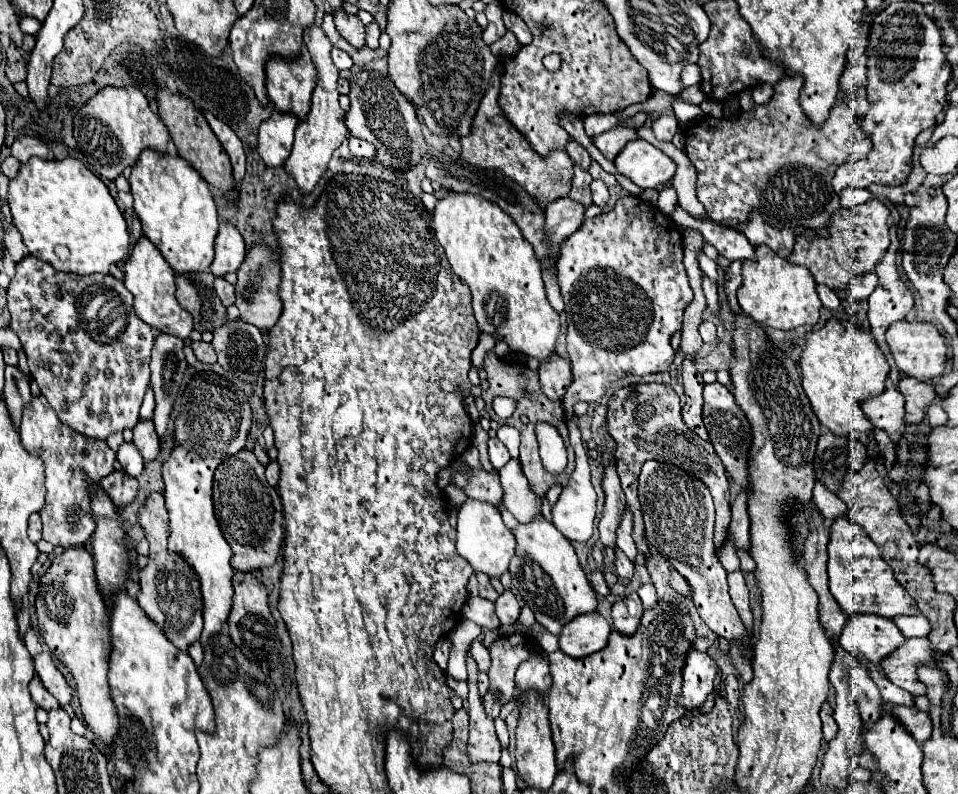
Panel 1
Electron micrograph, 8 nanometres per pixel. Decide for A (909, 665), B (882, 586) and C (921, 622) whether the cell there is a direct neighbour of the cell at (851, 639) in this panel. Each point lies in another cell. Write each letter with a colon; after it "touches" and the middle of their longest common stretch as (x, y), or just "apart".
A: touches (892, 652)
B: touches (870, 613)
C: touches (898, 629)

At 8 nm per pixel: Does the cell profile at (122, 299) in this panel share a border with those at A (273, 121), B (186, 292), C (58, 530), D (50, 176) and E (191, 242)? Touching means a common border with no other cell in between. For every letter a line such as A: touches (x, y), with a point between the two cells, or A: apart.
A: apart
B: apart
C: touches (66, 424)
D: touches (65, 271)
E: apart

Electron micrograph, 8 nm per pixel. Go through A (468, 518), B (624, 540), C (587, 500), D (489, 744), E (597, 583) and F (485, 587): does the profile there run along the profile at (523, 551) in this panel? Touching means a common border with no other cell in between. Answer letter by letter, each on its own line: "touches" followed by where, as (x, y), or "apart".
A: touches (515, 549)
B: apart
C: touches (560, 532)
D: apart
E: touches (590, 585)
F: apart

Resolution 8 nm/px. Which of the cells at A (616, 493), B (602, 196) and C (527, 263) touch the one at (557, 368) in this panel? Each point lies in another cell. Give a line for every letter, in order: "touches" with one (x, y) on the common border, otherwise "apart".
A: apart
B: apart
C: touches (548, 358)

